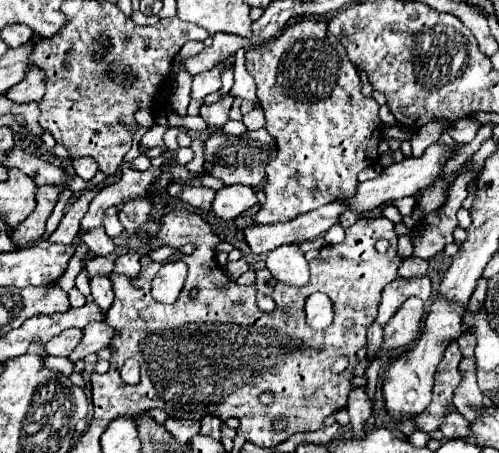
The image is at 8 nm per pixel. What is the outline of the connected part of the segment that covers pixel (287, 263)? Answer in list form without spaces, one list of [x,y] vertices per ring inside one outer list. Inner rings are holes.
[[[281,245],[267,257],[271,275],[287,285],[305,287],[309,281],[309,263],[297,245]]]

